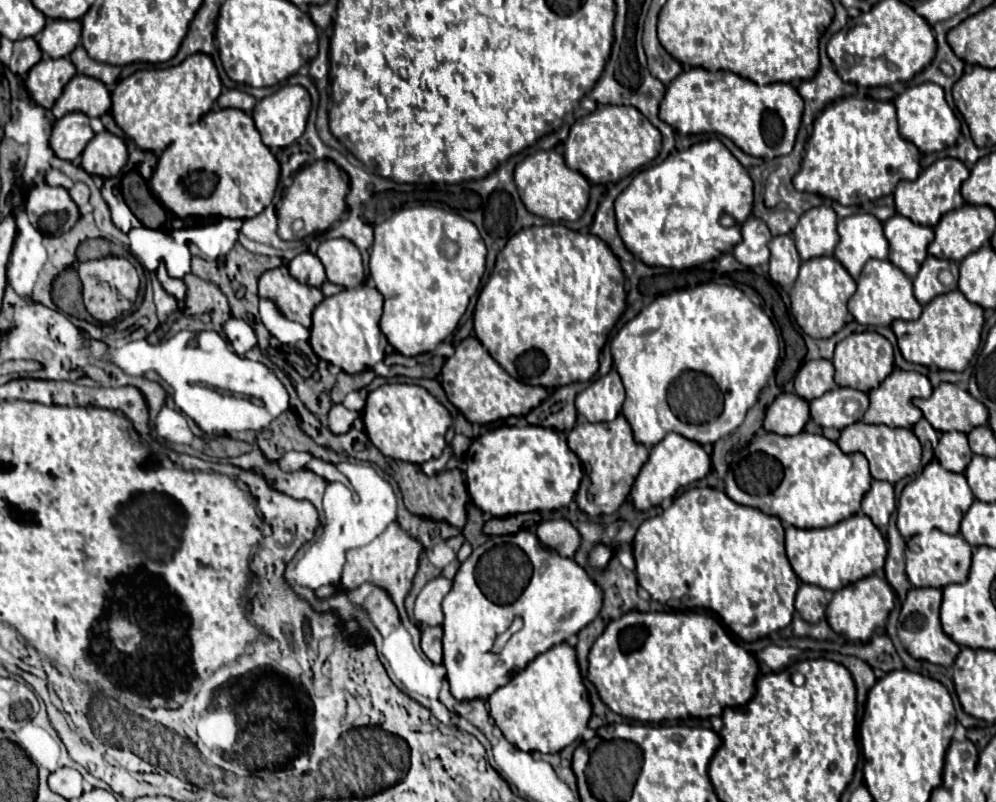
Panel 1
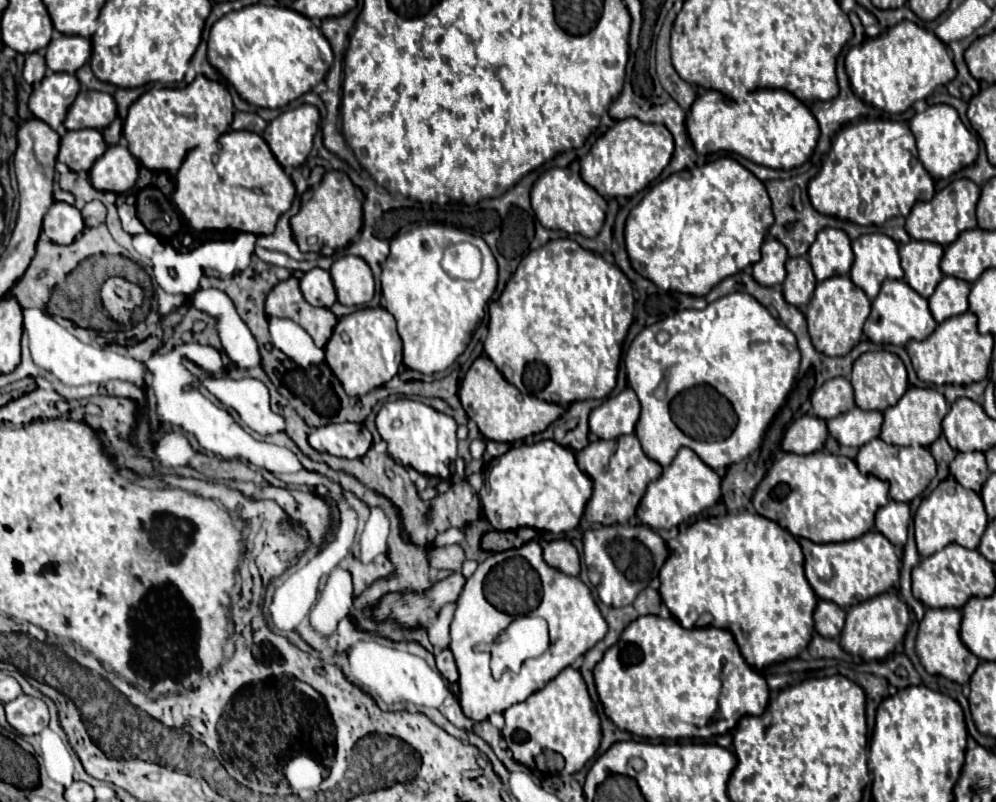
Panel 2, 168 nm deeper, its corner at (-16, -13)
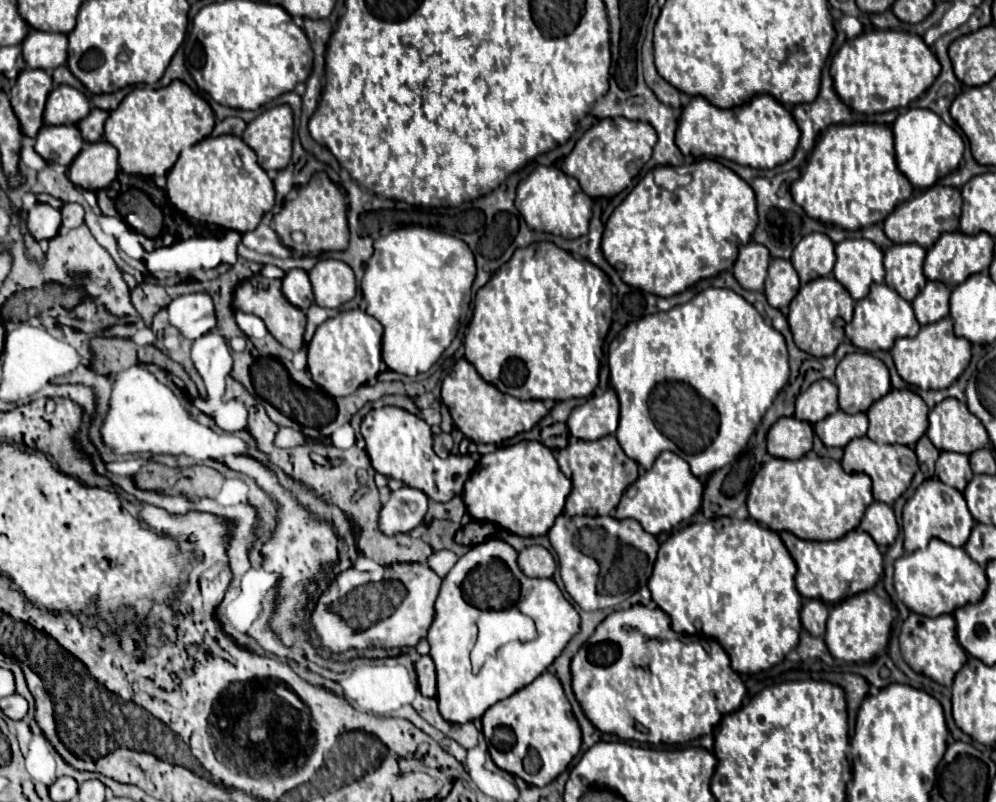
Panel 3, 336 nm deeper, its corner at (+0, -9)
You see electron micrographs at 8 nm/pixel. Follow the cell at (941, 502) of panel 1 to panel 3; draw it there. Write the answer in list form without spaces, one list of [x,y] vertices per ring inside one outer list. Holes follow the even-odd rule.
[[[938,478],[924,480],[914,496],[904,504],[902,514],[902,530],[904,530],[904,550],[912,554],[918,548],[926,548],[930,538],[940,538],[952,546],[964,546],[968,542],[970,530],[974,526],[974,518],[968,514],[968,506],[964,496],[950,486],[944,486]]]

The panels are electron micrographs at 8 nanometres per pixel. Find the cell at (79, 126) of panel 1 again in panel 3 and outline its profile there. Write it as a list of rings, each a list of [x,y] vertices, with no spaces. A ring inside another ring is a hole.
[[[76,124],[43,125],[40,134],[36,136],[34,150],[48,162],[48,164],[62,164],[68,166],[74,156],[80,152],[84,140],[80,138],[80,130]]]

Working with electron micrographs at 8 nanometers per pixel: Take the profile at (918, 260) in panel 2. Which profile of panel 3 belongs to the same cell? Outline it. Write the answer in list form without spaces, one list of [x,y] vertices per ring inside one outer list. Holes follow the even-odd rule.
[[[894,244],[884,252],[886,284],[906,302],[912,302],[926,286],[926,278],[922,274],[924,256],[926,250],[918,244]]]

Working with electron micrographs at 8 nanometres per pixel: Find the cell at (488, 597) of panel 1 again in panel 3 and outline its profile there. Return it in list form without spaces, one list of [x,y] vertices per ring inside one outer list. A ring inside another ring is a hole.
[[[486,540],[482,544],[472,546],[460,560],[454,564],[454,568],[446,574],[442,580],[442,588],[436,600],[436,620],[432,622],[432,628],[428,632],[428,642],[430,642],[430,658],[436,664],[436,674],[438,674],[438,710],[444,716],[446,722],[452,724],[466,724],[476,718],[480,718],[490,706],[496,702],[512,696],[516,690],[528,686],[536,676],[540,676],[564,650],[564,646],[570,642],[570,638],[580,630],[580,616],[574,610],[574,606],[564,598],[560,588],[554,584],[554,580],[538,580],[538,578],[528,578],[516,564],[518,552],[502,542],[502,540]],[[482,606],[488,608],[518,608],[522,614],[530,616],[536,624],[538,638],[530,642],[519,643],[510,642],[500,648],[493,659],[487,661],[477,674],[472,674],[470,670],[470,650],[476,642],[476,618],[478,610]]]

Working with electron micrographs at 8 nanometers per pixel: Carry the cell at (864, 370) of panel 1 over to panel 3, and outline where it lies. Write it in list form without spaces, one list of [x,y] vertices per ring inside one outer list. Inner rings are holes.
[[[868,352],[842,358],[836,368],[836,386],[840,390],[840,410],[846,414],[868,412],[876,400],[892,390],[888,368]]]

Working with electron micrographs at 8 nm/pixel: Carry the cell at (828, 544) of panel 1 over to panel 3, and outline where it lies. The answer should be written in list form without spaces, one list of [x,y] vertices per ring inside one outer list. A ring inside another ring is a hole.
[[[852,530],[844,538],[832,542],[808,542],[790,532],[780,532],[780,538],[798,566],[796,588],[804,598],[820,598],[826,604],[834,604],[844,596],[854,596],[874,588],[884,572],[884,560],[876,542],[872,542],[872,538],[868,538],[862,530]]]

